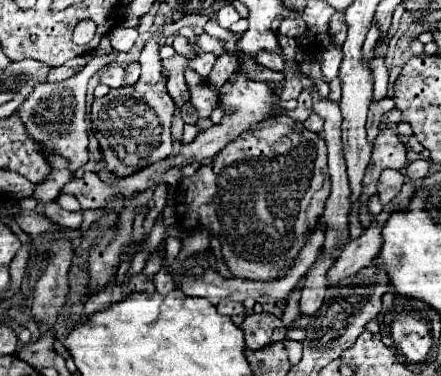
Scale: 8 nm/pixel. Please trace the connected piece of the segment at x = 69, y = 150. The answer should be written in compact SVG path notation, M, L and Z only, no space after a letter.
M116 51L110 57L98 57L90 59L88 65L76 73L74 77L62 81L62 83L38 83L30 97L18 107L18 113L28 129L28 135L32 135L36 141L44 145L44 149L54 149L62 157L70 161L70 171L76 173L86 161L88 161L88 127L86 127L86 85L88 79L114 61Z

